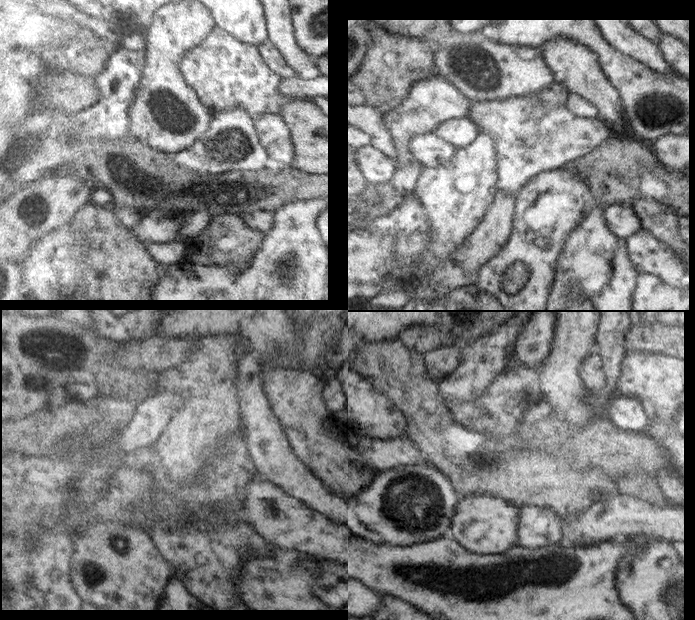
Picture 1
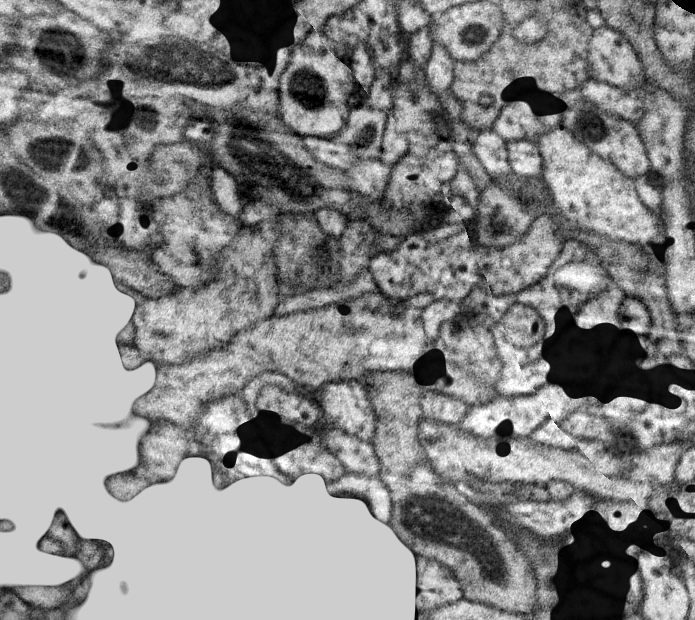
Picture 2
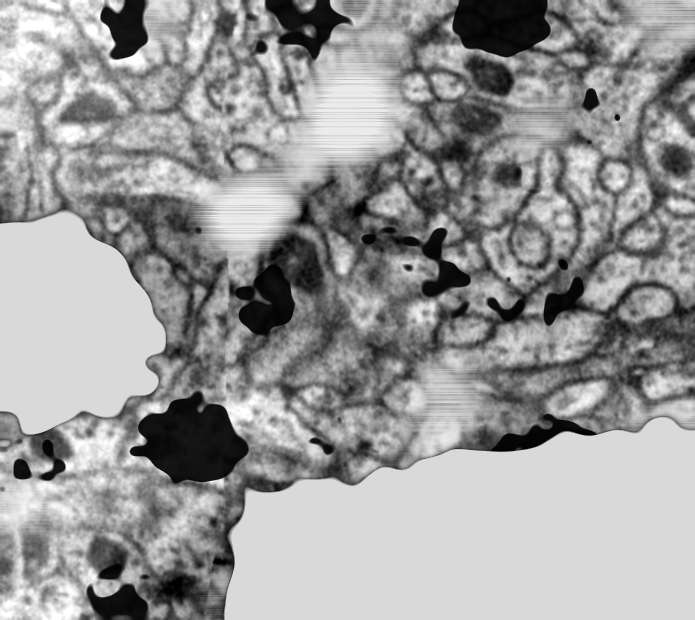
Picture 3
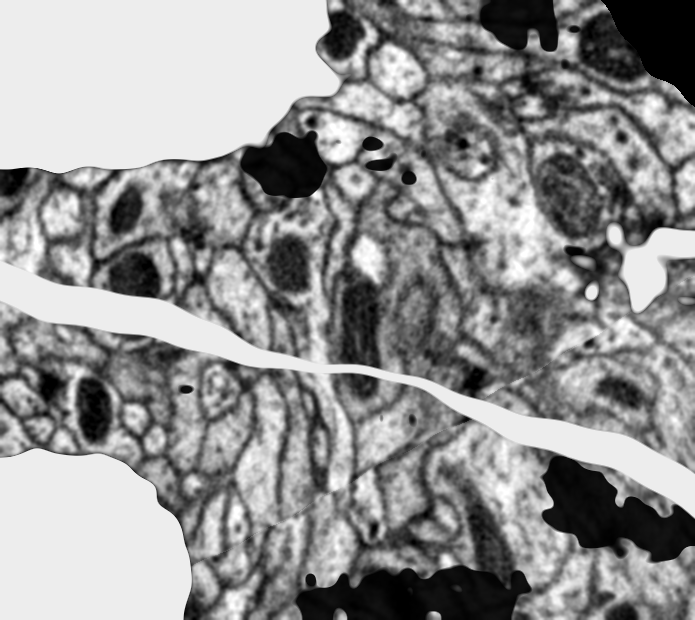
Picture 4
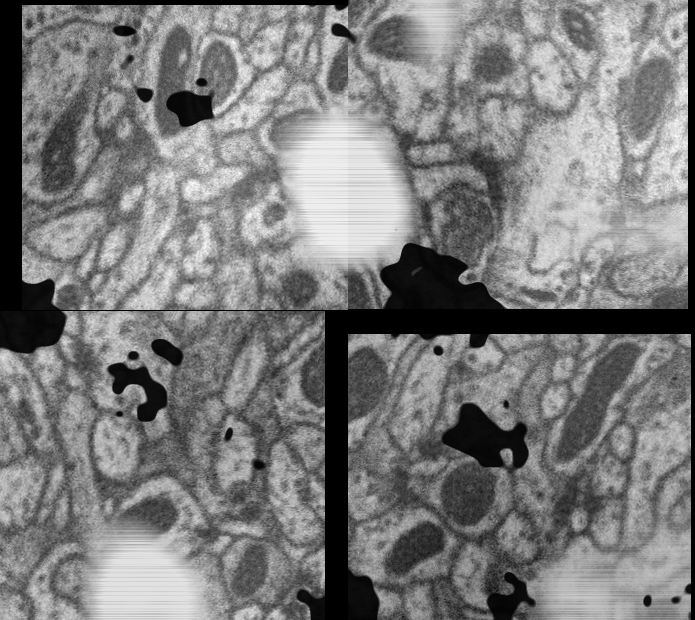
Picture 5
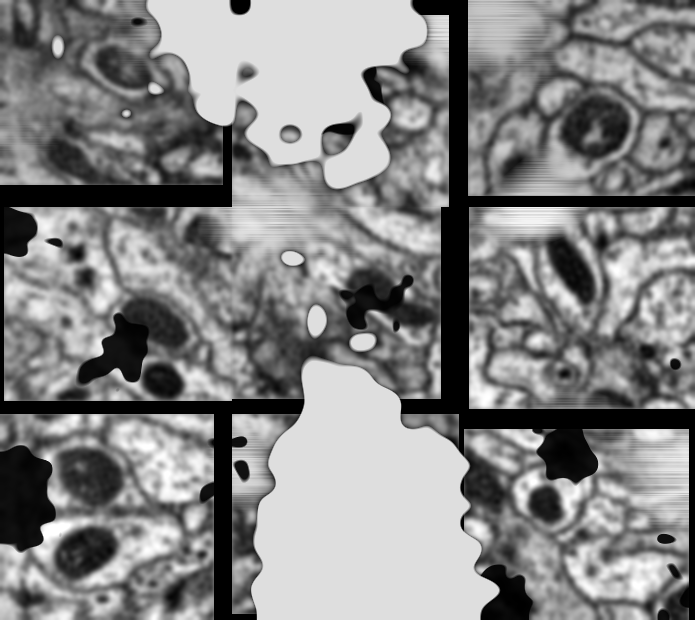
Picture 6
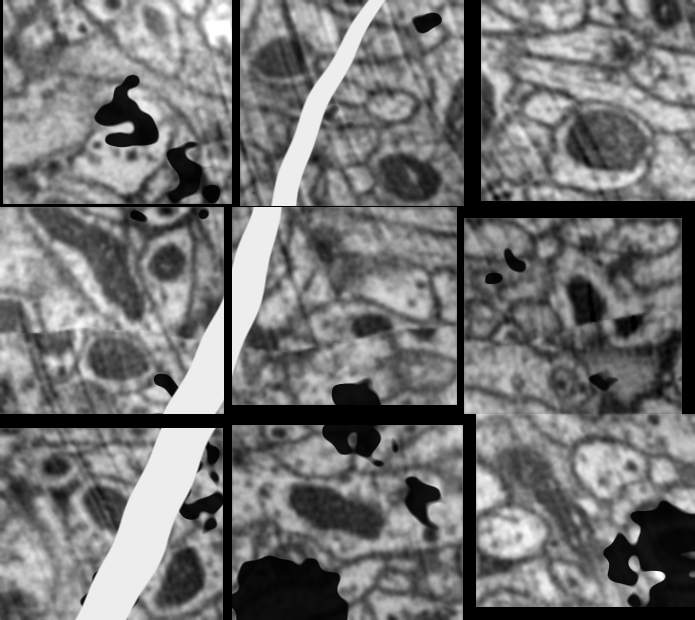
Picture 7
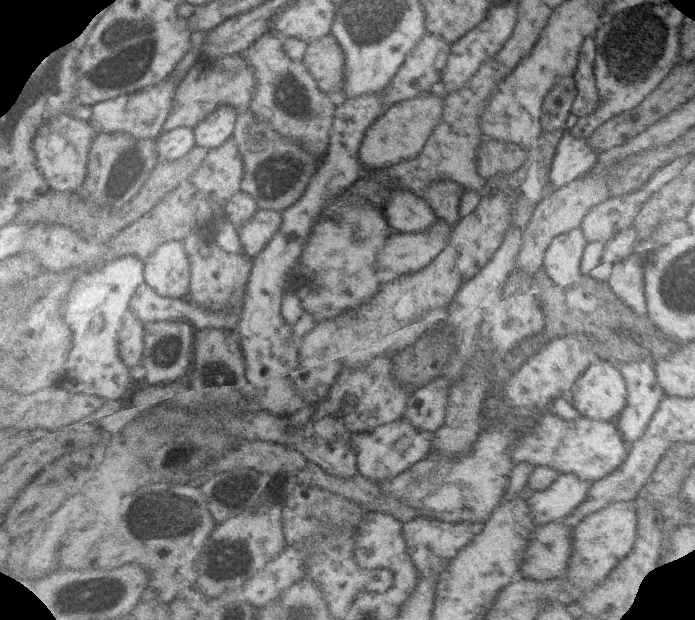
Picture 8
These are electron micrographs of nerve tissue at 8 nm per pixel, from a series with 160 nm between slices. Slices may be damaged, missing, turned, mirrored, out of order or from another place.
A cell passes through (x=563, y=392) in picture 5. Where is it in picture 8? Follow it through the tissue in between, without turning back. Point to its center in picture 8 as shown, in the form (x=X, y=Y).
(x=216, y=128)

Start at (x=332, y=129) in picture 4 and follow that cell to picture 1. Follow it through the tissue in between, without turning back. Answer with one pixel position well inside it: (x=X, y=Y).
(x=414, y=504)

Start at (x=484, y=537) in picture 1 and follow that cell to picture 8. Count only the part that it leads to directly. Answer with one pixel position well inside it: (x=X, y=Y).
(x=600, y=393)

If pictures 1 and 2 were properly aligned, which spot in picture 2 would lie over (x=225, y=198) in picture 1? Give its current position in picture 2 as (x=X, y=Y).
(x=310, y=191)

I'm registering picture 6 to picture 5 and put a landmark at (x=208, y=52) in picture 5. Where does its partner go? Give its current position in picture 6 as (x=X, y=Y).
(x=86, y=71)

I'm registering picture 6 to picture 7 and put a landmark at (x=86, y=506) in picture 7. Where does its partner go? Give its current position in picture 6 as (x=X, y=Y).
(x=56, y=464)

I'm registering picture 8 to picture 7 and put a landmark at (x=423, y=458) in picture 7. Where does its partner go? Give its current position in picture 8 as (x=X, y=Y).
(x=484, y=378)

